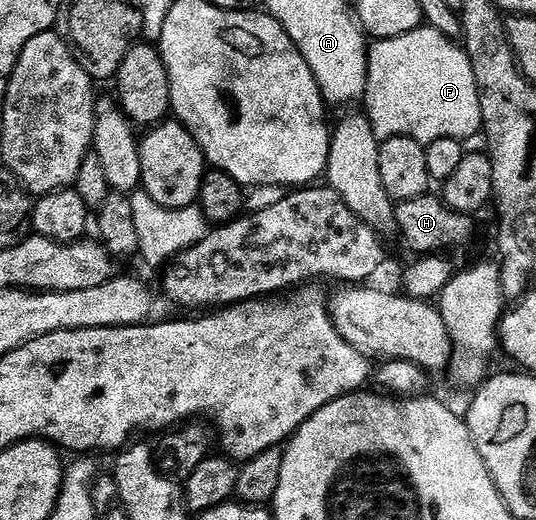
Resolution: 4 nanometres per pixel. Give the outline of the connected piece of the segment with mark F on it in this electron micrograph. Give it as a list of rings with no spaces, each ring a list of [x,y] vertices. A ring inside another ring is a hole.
[[[419,27],[398,37],[383,37],[369,46],[364,112],[379,142],[387,141],[389,137],[411,137],[425,146],[438,139],[463,143],[469,136],[482,132],[476,75],[465,48],[429,27]]]

